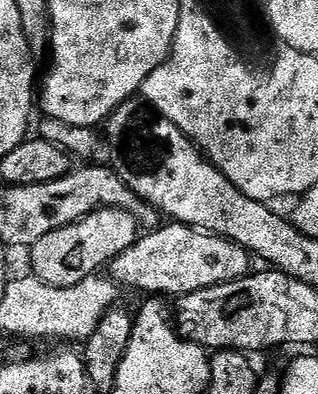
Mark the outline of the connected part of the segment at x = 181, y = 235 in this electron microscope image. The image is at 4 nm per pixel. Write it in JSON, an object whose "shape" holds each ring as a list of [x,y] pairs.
{"shape":[[[175,222],[165,223],[144,235],[122,250],[118,258],[111,260],[110,275],[117,285],[124,287],[125,284],[128,288],[148,292],[144,294],[179,298],[194,294],[194,290],[206,290],[206,286],[218,286],[227,280],[249,275],[250,253],[224,236],[214,236],[199,228]]]}

